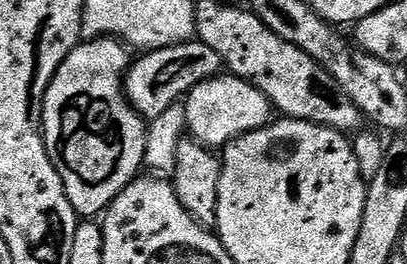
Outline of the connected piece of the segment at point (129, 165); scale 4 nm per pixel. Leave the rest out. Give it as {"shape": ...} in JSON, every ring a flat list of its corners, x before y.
{"shape":[[100,37,81,41,61,61,43,102,43,140,49,157,65,185,65,193,80,217,99,217,107,207,144,170,145,141,148,124,131,108,123,94,123,76,133,62,133,55,120,40]]}

